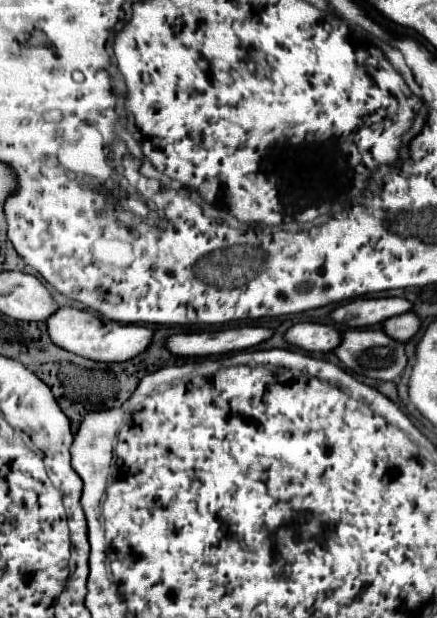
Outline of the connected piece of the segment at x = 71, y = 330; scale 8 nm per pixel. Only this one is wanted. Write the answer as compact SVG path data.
M68 306L60 308L46 324L54 344L96 362L126 362L146 352L148 346L152 344L152 330L146 326L138 326L138 324L122 326L116 322L102 322L100 318L96 318L86 310L76 310Z

